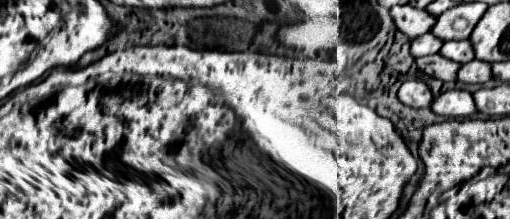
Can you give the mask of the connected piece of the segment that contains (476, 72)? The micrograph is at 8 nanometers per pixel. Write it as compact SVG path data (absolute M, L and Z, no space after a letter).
M479 60L463 64L457 72L457 80L465 84L485 84L489 78L491 78L491 64Z

